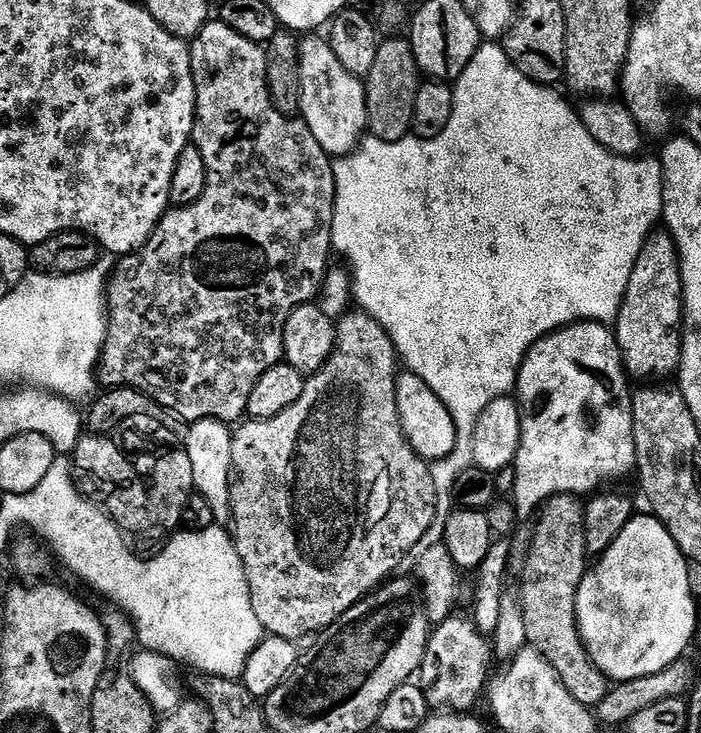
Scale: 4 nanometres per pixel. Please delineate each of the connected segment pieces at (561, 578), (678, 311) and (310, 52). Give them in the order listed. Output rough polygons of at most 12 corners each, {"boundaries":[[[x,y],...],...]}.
{"boundaries":[[[551,496],[527,565],[526,630],[570,694],[595,706],[606,677],[576,625],[584,504]],[[653,231],[614,321],[633,381],[675,373],[684,287],[674,238]],[[327,39],[298,44],[300,112],[329,157],[368,132],[365,81]]]}

